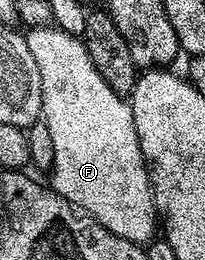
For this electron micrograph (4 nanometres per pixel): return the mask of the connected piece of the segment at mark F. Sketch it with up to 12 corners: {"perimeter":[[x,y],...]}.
{"perimeter":[[59,28],[26,37],[51,189],[137,244],[158,234],[131,101]]}

